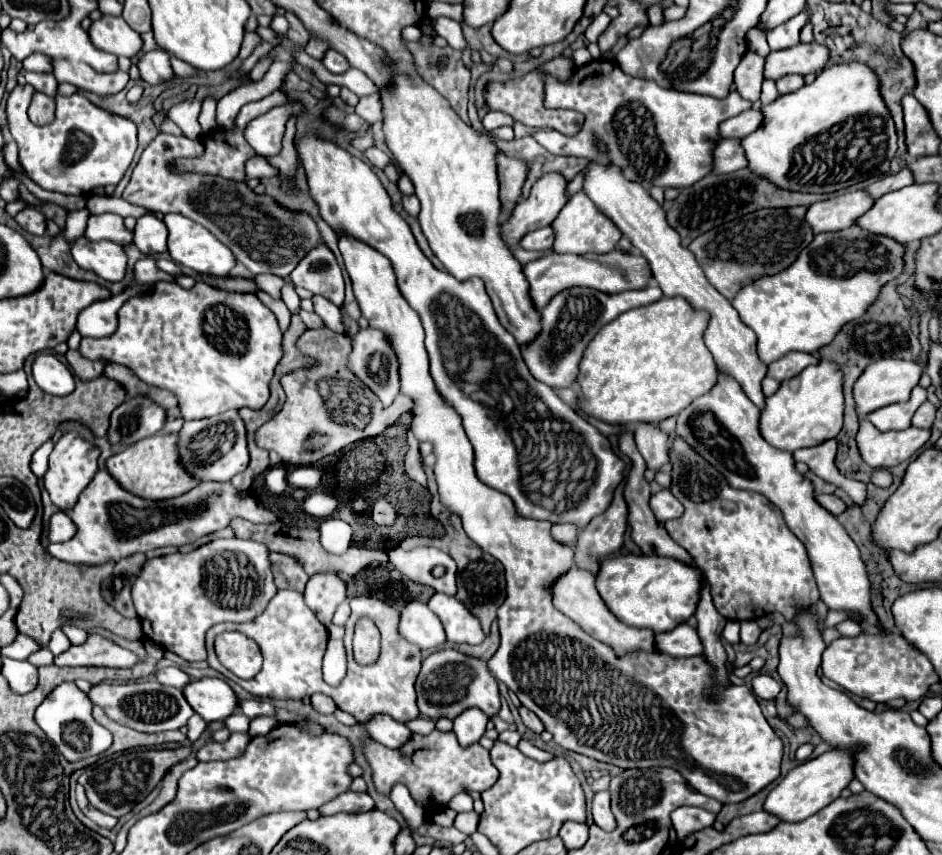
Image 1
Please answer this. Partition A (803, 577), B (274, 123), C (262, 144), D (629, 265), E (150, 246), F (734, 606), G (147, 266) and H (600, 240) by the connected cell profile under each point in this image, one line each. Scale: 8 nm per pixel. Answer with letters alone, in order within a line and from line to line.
A F
B C
D
E
G
H

